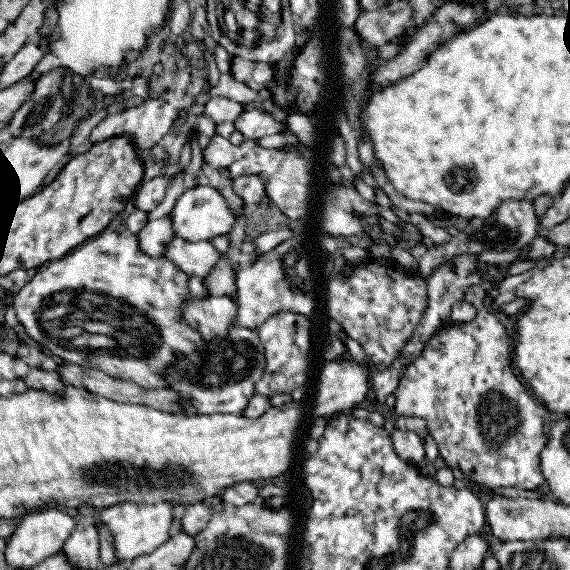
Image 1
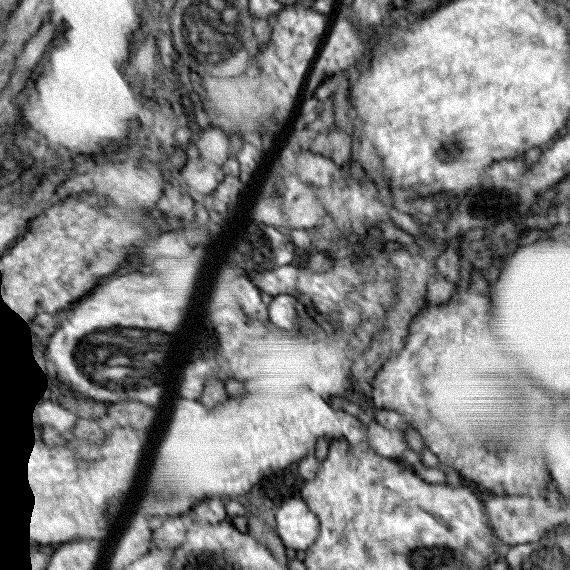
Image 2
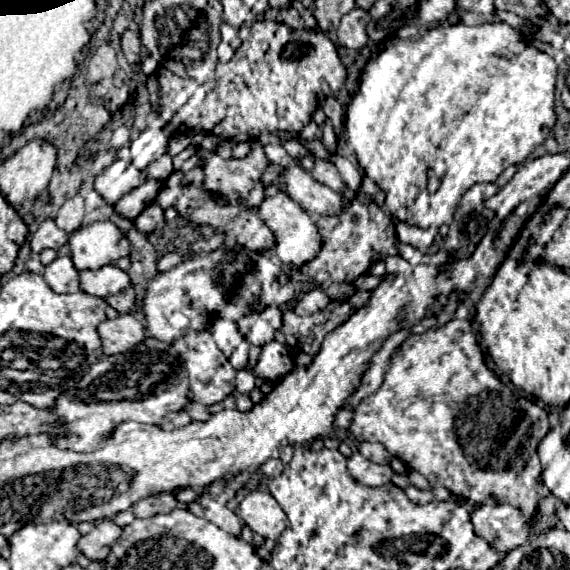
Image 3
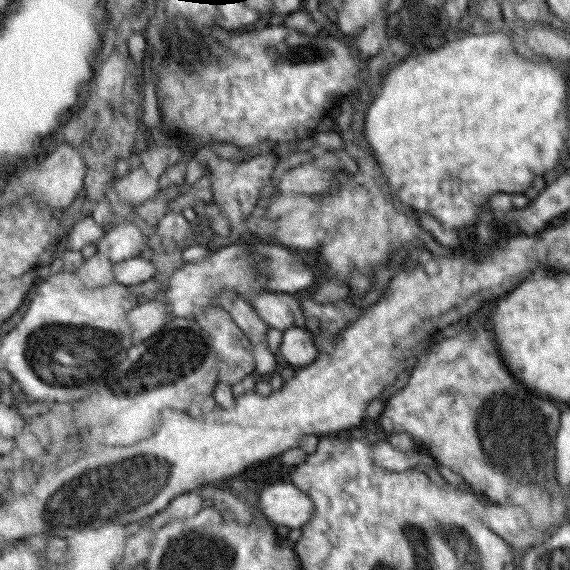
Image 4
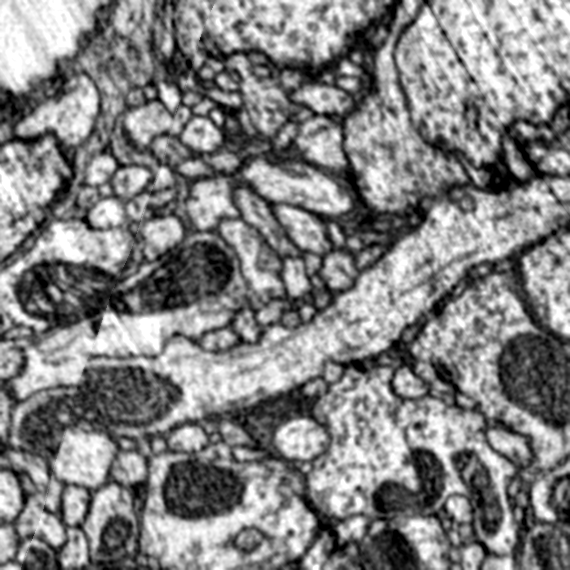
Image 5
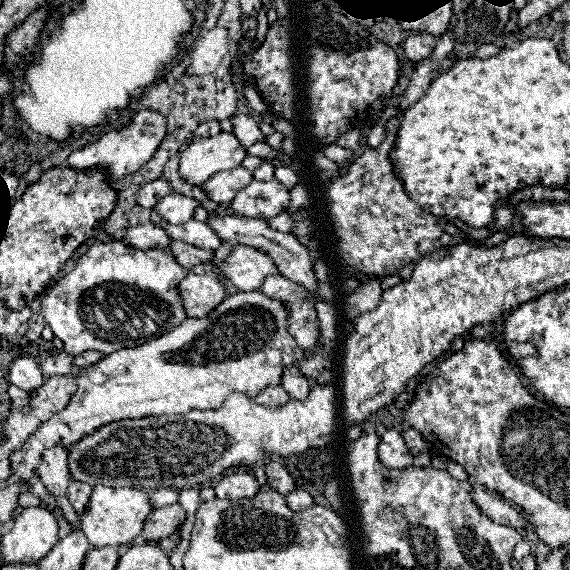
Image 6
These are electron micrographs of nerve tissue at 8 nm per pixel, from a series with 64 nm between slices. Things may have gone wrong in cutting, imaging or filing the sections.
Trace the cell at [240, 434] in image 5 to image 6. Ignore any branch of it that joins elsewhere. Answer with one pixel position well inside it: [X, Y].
[279, 480]

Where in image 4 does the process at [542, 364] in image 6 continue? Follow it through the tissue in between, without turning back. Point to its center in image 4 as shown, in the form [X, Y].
[551, 326]

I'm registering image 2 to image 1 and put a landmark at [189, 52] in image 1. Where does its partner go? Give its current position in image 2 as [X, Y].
[162, 84]

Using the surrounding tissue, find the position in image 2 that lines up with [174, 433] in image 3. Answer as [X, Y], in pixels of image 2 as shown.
[214, 415]

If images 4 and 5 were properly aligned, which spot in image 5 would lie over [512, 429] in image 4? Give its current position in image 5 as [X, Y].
[532, 364]

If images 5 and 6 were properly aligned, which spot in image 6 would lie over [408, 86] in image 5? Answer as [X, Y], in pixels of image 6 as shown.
[414, 157]

